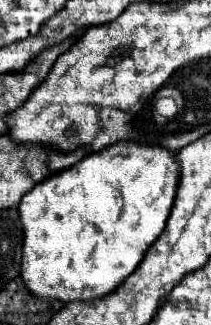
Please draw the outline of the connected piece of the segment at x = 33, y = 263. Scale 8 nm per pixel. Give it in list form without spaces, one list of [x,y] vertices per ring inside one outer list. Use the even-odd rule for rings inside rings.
[[[116,143],[114,147],[106,147],[106,151],[86,155],[70,169],[34,185],[18,205],[24,229],[20,277],[26,289],[38,299],[56,299],[62,303],[94,301],[114,291],[138,267],[146,249],[164,231],[176,187],[178,165],[174,153],[138,143]]]

